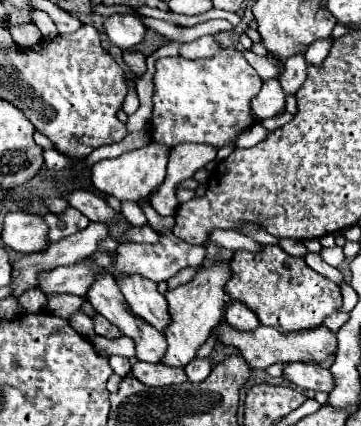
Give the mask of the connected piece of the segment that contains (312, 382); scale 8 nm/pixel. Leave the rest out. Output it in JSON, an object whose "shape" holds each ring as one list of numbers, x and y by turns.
{"shape":[[288,363,284,365,284,377,298,387,330,393,330,371,316,363]]}

